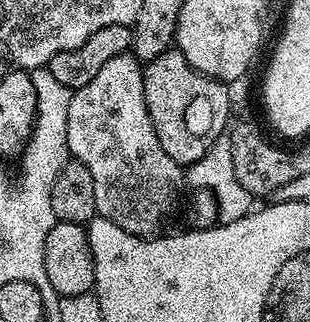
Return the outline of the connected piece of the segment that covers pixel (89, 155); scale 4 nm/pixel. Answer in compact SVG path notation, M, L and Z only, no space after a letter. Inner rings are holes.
M124 52L115 58L111 58L111 62L107 62L99 70L99 74L95 74L95 78L91 78L91 82L87 82L87 86L73 92L71 106L67 110L67 146L69 147L70 157L83 166L87 166L87 171L90 172L91 178L95 182L95 206L98 216L115 222L115 226L123 226L123 230L127 230L131 234L146 238L152 238L164 229L161 227L164 226L165 219L172 214L173 207L176 206L177 199L181 196L181 187L183 189L186 187L187 176L182 165L177 164L175 158L171 158L171 154L167 154L167 150L163 150L163 146L159 146L159 134L155 134L155 126L151 126L151 114L147 114L147 102L143 90L143 64L136 56Z

